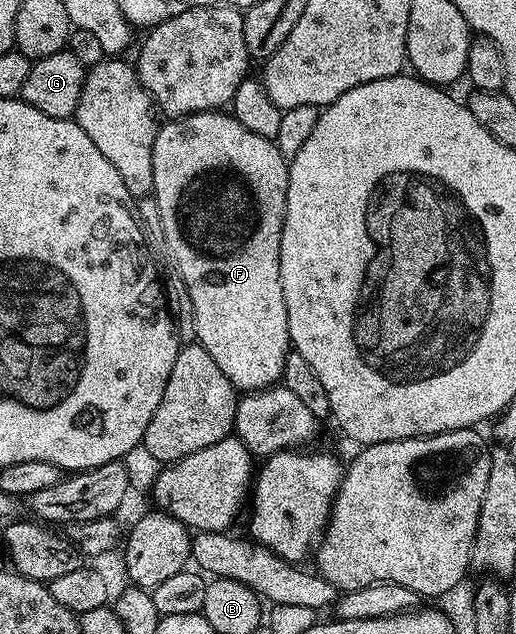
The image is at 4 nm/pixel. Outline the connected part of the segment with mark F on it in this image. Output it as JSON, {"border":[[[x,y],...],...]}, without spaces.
{"border":[[[226,111],[190,113],[187,117],[175,117],[165,123],[167,125],[163,124],[159,128],[152,147],[152,179],[154,180],[152,196],[160,211],[157,224],[162,228],[162,237],[170,244],[174,265],[178,268],[179,275],[182,276],[181,284],[192,299],[194,335],[197,344],[203,345],[208,355],[216,359],[216,367],[224,371],[224,375],[233,383],[235,390],[269,389],[270,386],[281,382],[286,355],[292,349],[288,335],[288,311],[284,307],[284,291],[280,283],[280,239],[286,218],[286,196],[290,174],[288,159],[278,150],[278,146],[271,138],[248,131],[248,127],[243,127],[233,115]]]}

